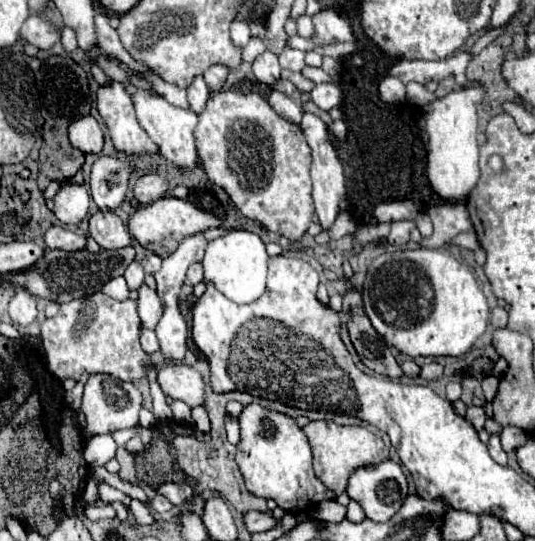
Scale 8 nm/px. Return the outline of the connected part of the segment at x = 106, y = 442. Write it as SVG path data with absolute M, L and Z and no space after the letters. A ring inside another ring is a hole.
M97 434L85 444L85 460L89 466L105 466L115 457L117 445L110 434Z

